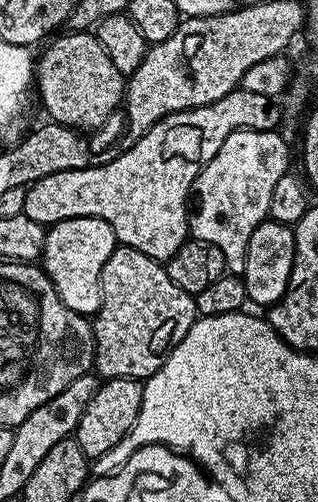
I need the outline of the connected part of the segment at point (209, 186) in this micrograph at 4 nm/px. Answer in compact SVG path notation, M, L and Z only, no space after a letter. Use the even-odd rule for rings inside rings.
M236 131L234 134L232 134L230 137L226 137L226 141L222 141L222 149L218 149L218 153L214 153L214 157L212 160L210 160L208 163L203 164L200 168L200 175L196 179L196 185L194 188L194 210L191 212L190 215L190 235L193 239L200 240L201 243L208 244L209 248L215 249L218 252L220 250L219 258L222 260L224 258L224 263L229 272L233 275L243 276L244 274L244 266L246 265L246 249L250 245L250 233L254 233L254 229L258 229L258 225L262 222L265 222L269 218L268 210L270 209L270 196L274 194L274 185L278 185L278 177L282 177L283 175L289 174L290 167L288 167L288 147L286 144L284 144L284 139L282 136L280 136L280 133L277 133L276 131Z

